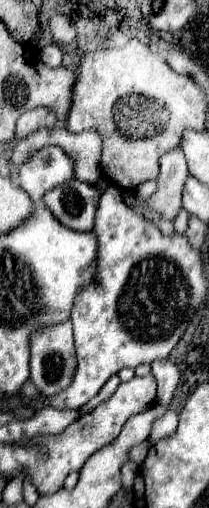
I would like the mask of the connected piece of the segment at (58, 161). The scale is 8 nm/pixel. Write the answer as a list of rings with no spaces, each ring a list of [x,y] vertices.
[[[44,147],[20,165],[20,187],[34,203],[64,181],[72,179],[72,161],[60,147]]]

